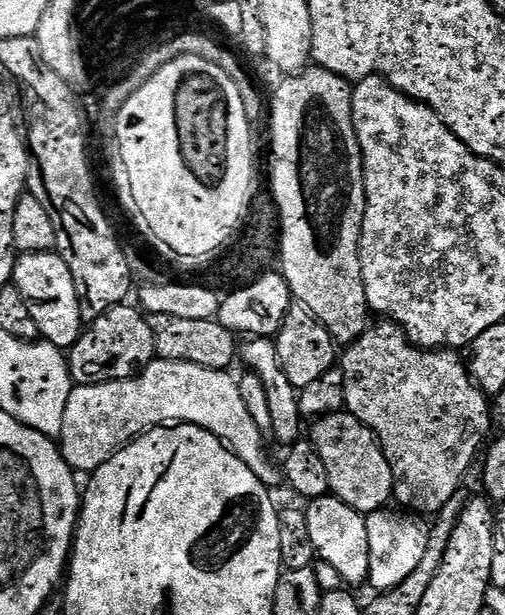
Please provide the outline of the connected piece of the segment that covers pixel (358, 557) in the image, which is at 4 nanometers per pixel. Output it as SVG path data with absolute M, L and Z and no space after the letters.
M330 494L310 501L305 511L309 522L309 535L313 538L318 559L335 567L337 574L341 574L344 585L366 585L369 580L369 530L366 515L353 510L353 506Z

